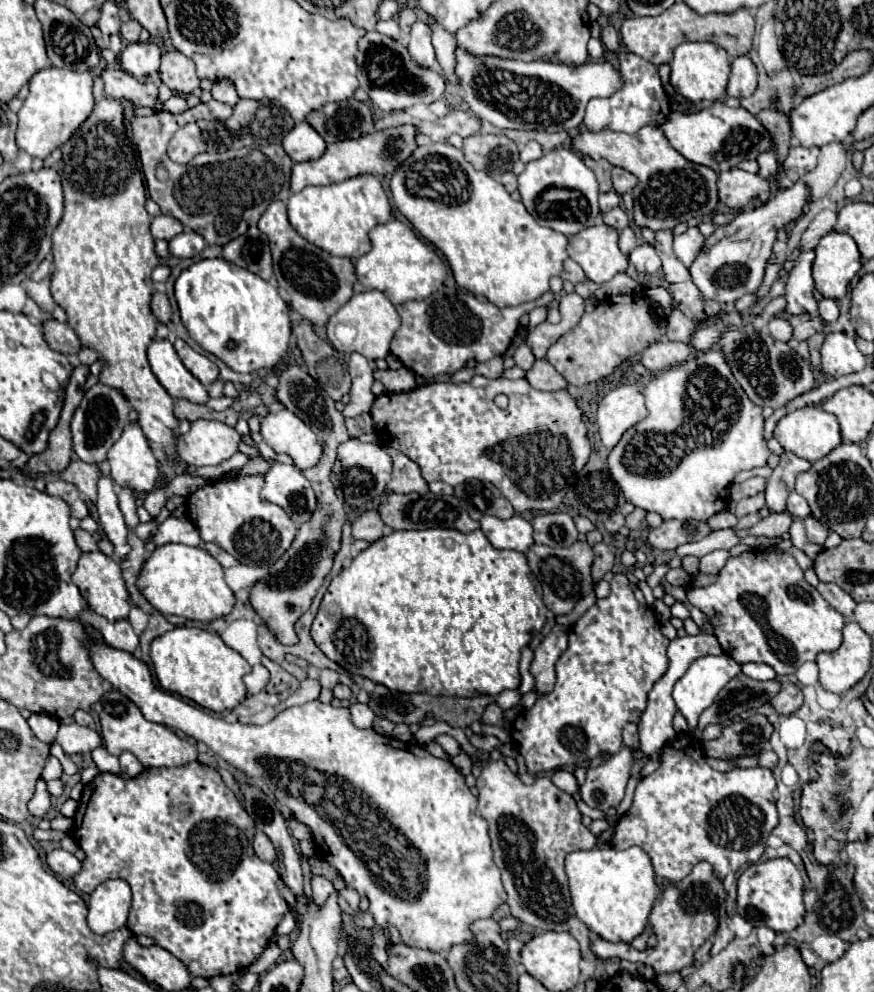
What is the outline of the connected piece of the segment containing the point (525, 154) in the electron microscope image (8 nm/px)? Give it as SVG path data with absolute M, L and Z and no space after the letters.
M530 141L530 143L520 151L520 159L522 159L524 163L534 161L534 159L538 159L538 157L542 157L542 147L540 147L540 143L536 143L536 141Z

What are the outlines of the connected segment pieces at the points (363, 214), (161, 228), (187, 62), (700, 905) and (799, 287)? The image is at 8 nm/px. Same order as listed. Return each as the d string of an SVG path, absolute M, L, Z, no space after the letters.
M356 175L350 179L344 179L340 183L332 183L326 187L304 187L300 193L290 195L288 201L288 219L290 225L312 245L336 255L336 257L348 257L348 259L358 259L370 249L370 239L368 231L380 223L386 223L392 219L390 215L390 203L388 197L382 189L382 183L374 175Z
M158 215L158 217L152 219L152 235L154 235L154 239L170 241L172 237L176 237L182 231L184 231L184 225L180 221L176 221L174 217Z
M168 51L162 55L158 75L160 81L176 93L192 93L200 83L192 59L184 57L180 51Z
M698 863L686 879L666 887L666 891L662 893L662 901L656 903L656 907L652 909L650 925L658 939L658 945L654 949L636 951L628 943L610 943L600 937L590 943L590 949L600 959L618 957L618 959L650 965L658 973L674 973L674 971L682 971L686 965L692 963L694 953L716 931L716 923L724 917L726 917L724 885L714 875L714 871L708 863Z
M804 251L800 253L800 257L796 259L794 269L790 271L788 283L786 283L786 301L788 307L786 311L790 315L810 315L814 319L818 319L818 303L812 297L814 291L814 281L812 281L812 261L814 261L814 251Z

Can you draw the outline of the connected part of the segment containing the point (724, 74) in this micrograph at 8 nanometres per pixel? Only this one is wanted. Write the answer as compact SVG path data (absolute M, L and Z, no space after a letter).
M706 41L680 43L674 49L674 59L672 59L670 67L672 67L670 83L676 89L676 93L680 93L686 101L714 103L718 99L722 99L728 77L730 77L730 57L722 47L718 47L714 43L706 43Z

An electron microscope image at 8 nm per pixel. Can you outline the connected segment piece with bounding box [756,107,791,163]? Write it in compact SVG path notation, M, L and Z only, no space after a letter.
M770 107L770 109L760 111L756 117L770 131L770 135L774 139L774 147L776 147L778 161L782 163L784 157L788 155L788 147L790 147L788 141L790 141L791 129L788 121L788 113Z

